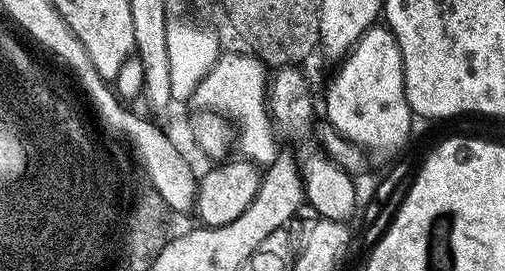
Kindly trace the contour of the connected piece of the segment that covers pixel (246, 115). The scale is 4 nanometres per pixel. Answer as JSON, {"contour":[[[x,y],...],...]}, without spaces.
{"contour":[[[229,50],[222,52],[213,73],[213,81],[201,84],[189,99],[188,106],[195,111],[203,108],[233,120],[238,131],[235,141],[237,149],[239,145],[238,152],[250,162],[266,167],[281,154],[269,108],[269,69],[255,55],[243,53]]]}

